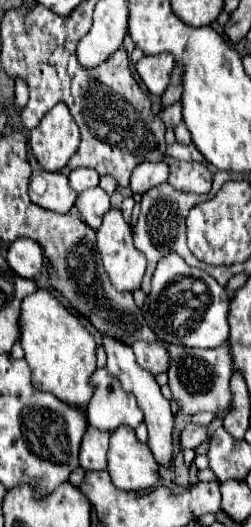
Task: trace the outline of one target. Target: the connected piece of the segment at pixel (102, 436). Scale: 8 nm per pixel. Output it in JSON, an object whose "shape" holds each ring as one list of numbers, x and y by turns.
{"shape":[[89,426,83,436,83,442,81,442,79,466,83,470,105,470,107,444,109,444,109,432,101,432,101,430]]}

